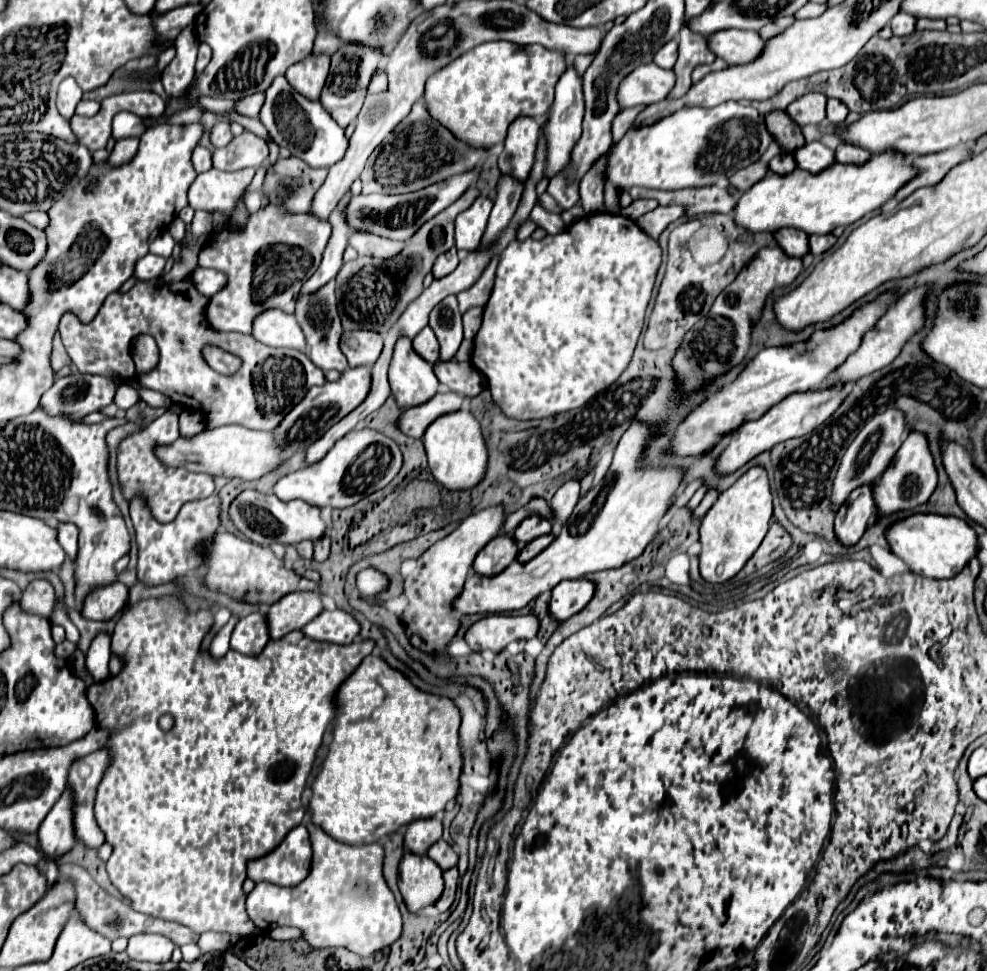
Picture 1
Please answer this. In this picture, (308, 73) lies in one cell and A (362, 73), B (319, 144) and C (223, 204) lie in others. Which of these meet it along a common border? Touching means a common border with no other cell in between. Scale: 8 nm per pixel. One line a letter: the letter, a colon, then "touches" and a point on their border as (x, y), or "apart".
A: touches (326, 77)
B: touches (299, 91)
C: apart

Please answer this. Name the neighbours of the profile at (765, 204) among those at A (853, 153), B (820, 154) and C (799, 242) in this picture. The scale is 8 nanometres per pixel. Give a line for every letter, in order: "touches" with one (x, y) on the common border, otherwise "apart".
A: touches (853, 163)
B: touches (815, 172)
C: touches (792, 227)

